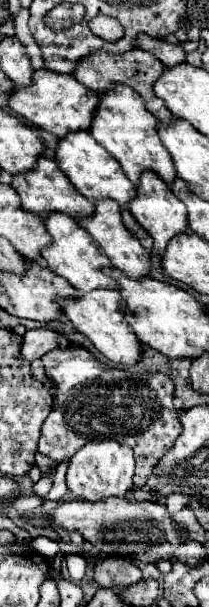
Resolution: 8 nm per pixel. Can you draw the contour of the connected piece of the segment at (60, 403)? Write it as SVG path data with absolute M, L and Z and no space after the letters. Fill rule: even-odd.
M79 345L53 349L41 361L45 375L57 387L57 393L53 411L43 423L39 453L63 463L89 441L119 441L135 451L135 485L145 487L153 467L175 445L175 439L181 433L179 411L173 409L173 381L161 373L133 381L125 371L105 367L91 351Z

